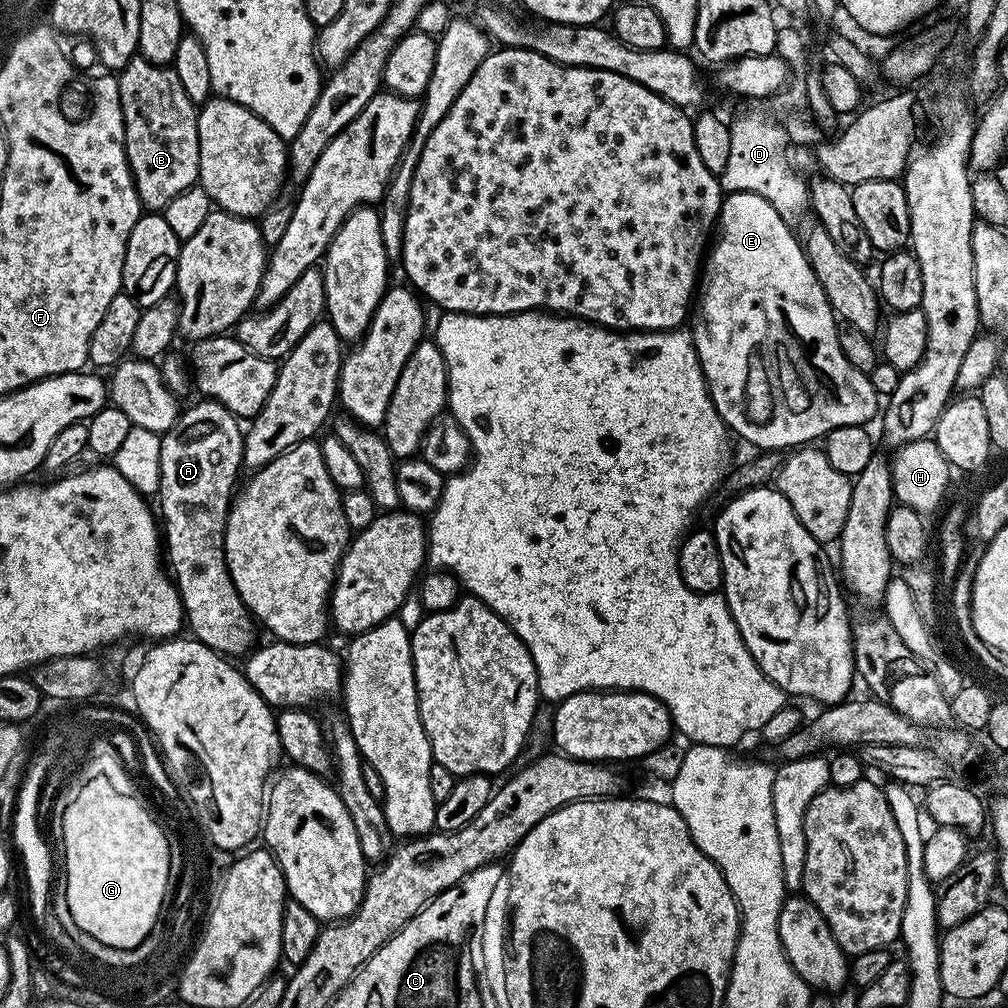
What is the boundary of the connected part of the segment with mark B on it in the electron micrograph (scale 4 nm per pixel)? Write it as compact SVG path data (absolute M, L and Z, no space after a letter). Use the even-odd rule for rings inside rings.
M137 54L119 76L118 111L124 119L124 153L128 159L128 169L132 171L132 184L145 209L162 210L200 179L200 143L196 121L198 108L190 102L190 98L186 98L186 90L182 90L182 82L178 82L176 69L171 66L152 64Z

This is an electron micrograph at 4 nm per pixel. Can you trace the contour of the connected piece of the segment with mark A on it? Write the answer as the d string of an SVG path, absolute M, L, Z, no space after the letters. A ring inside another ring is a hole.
M200 400L190 408L185 407L174 427L163 433L160 439L158 499L162 512L160 516L164 546L174 583L183 602L185 623L192 630L191 635L208 648L224 650L227 644L232 648L240 648L244 644L243 636L252 640L256 632L252 628L245 632L240 629L240 615L245 614L246 608L240 603L240 595L230 578L229 566L225 560L224 538L235 493L234 486L244 466L244 432L242 426L239 426L239 419L228 408L216 400Z

